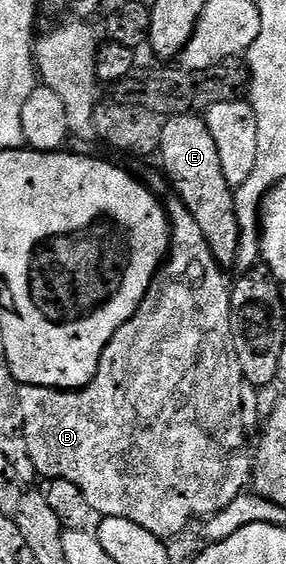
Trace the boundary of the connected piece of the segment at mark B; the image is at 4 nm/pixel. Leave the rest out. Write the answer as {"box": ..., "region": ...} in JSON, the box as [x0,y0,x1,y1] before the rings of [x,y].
{"box":[18,197,253,541],"region":[[[172,197],[166,203],[168,213],[168,222],[172,229],[172,243],[168,247],[168,258],[162,264],[162,270],[153,279],[150,289],[144,294],[144,300],[140,302],[140,308],[134,313],[134,317],[130,317],[130,321],[126,321],[126,325],[122,325],[118,329],[118,333],[114,333],[114,337],[110,337],[110,341],[106,345],[106,349],[102,353],[102,357],[98,361],[98,369],[94,373],[92,380],[75,391],[62,391],[54,387],[30,387],[27,385],[21,386],[18,390],[18,401],[22,409],[22,421],[24,422],[24,436],[26,437],[26,449],[30,449],[30,457],[32,465],[37,476],[45,475],[45,480],[51,481],[61,479],[62,481],[70,481],[70,485],[78,485],[78,489],[82,489],[82,494],[85,495],[86,501],[90,505],[90,509],[100,517],[122,517],[134,521],[134,525],[142,525],[142,529],[150,529],[150,533],[154,533],[159,539],[172,541],[175,535],[180,535],[195,519],[205,521],[211,519],[212,516],[226,509],[231,502],[239,497],[241,492],[249,486],[252,478],[253,456],[244,448],[244,415],[240,412],[240,406],[244,403],[244,390],[246,384],[244,382],[244,374],[242,373],[242,365],[238,361],[238,353],[234,349],[234,333],[232,332],[232,293],[230,290],[230,279],[227,279],[225,268],[217,263],[216,259],[210,253],[210,245],[206,245],[206,237],[202,233],[202,228],[198,226],[198,221],[194,221],[194,217],[190,213],[190,209],[186,209],[186,205],[181,199]]]}

